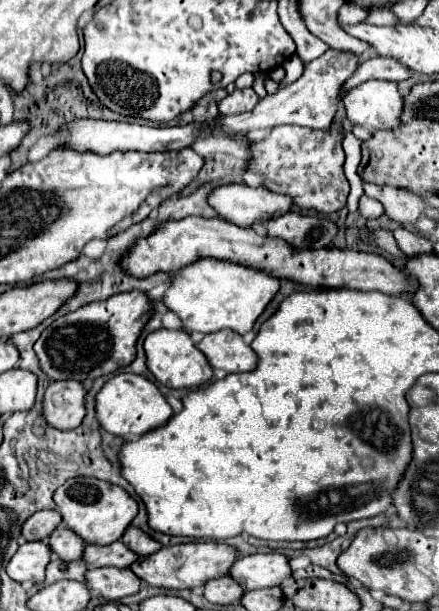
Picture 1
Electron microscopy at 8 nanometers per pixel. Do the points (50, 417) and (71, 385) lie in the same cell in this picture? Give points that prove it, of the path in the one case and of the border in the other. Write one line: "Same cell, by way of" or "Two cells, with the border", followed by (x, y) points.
Same cell, by way of (75, 406)

